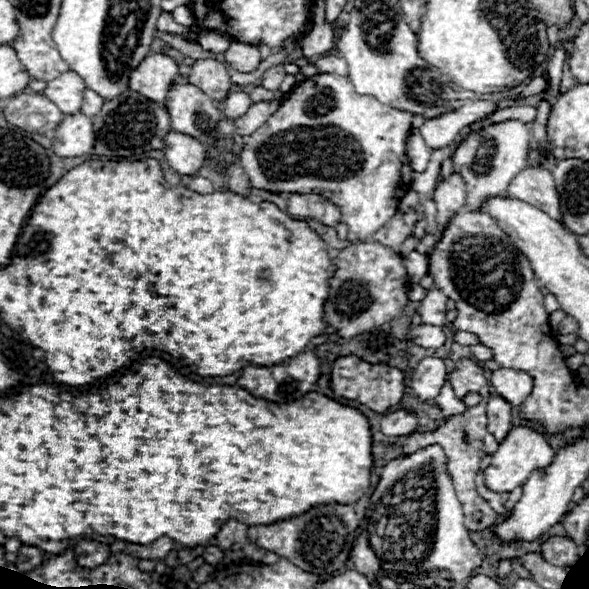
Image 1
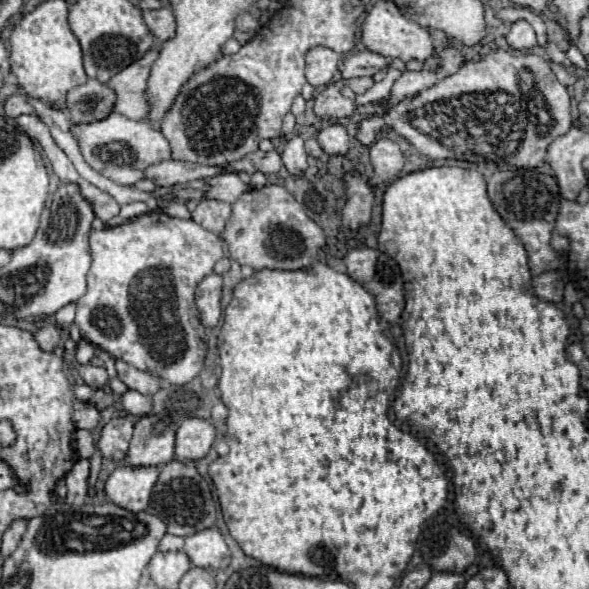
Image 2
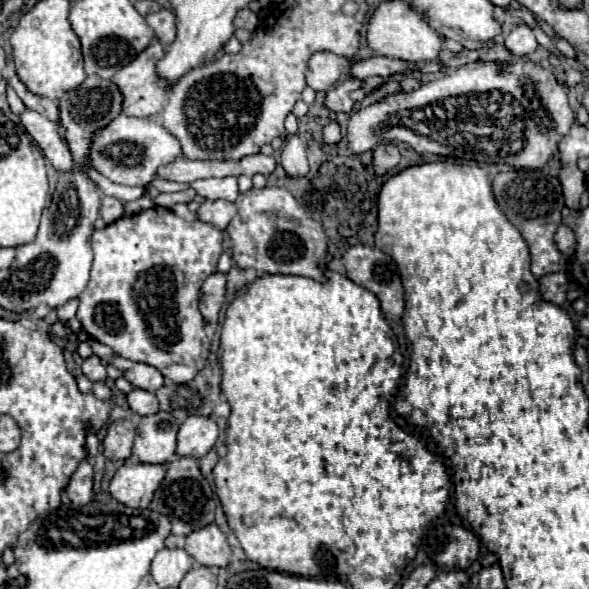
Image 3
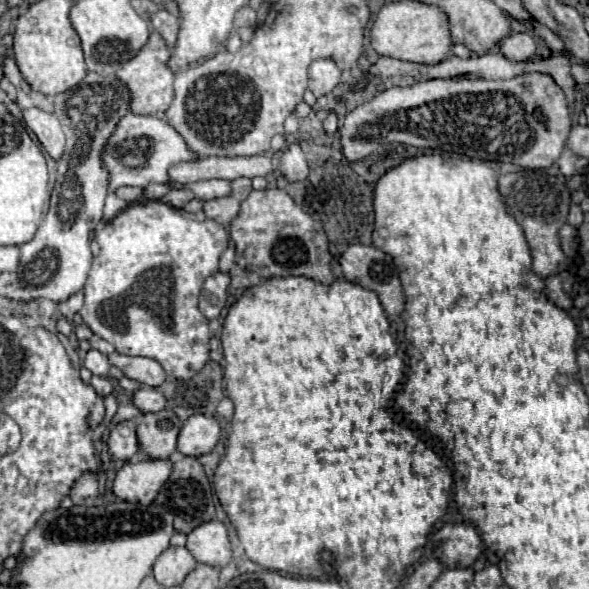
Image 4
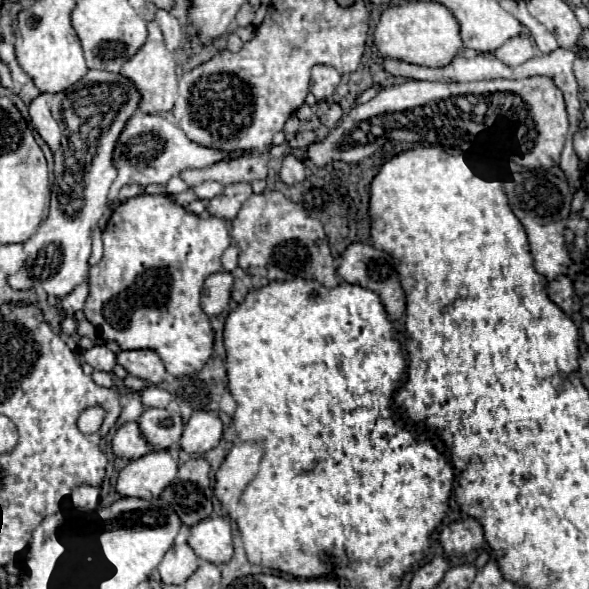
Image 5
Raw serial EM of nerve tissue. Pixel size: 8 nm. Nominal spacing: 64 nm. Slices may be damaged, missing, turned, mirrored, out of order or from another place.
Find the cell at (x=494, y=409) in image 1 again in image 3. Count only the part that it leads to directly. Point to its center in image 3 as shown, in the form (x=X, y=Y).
(x=366, y=68)

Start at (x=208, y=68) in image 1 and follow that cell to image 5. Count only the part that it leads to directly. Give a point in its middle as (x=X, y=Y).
(x=127, y=442)

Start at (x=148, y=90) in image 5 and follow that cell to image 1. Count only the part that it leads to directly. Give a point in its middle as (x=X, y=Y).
(x=534, y=184)

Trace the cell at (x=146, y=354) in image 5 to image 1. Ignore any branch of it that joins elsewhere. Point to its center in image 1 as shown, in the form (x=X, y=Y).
(x=255, y=116)

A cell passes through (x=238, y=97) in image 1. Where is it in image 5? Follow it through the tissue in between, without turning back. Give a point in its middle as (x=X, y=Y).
(x=152, y=397)

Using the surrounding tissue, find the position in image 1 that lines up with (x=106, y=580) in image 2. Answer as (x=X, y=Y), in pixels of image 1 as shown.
(x=75, y=32)

